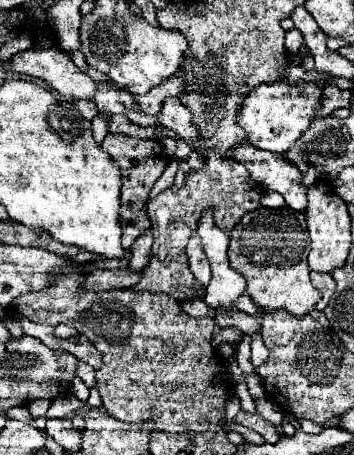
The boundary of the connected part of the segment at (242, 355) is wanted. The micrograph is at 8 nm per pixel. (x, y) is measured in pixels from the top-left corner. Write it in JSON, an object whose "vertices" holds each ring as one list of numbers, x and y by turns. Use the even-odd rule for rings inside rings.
{"vertices":[[244,334,244,340,237,345,236,359,240,369,245,374,256,374,256,370,250,364,252,334]]}

